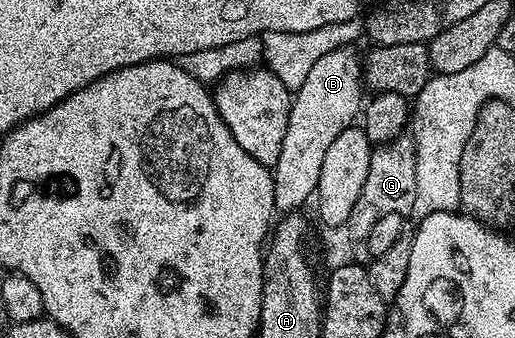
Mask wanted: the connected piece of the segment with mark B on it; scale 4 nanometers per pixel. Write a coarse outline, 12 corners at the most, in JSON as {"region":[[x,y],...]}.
{"region":[[353,46],[324,55],[291,100],[272,167],[277,212],[315,196],[330,144],[364,103]]}

